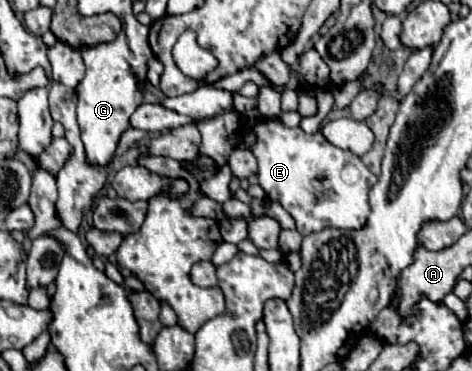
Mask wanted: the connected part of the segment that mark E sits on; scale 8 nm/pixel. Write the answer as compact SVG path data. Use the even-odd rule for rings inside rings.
M261 119L251 131L257 137L251 151L259 163L259 185L269 201L281 203L295 219L301 235L325 227L359 229L365 225L369 215L367 193L377 177L357 155L331 145L321 133L307 135L299 127L285 127L279 119Z

